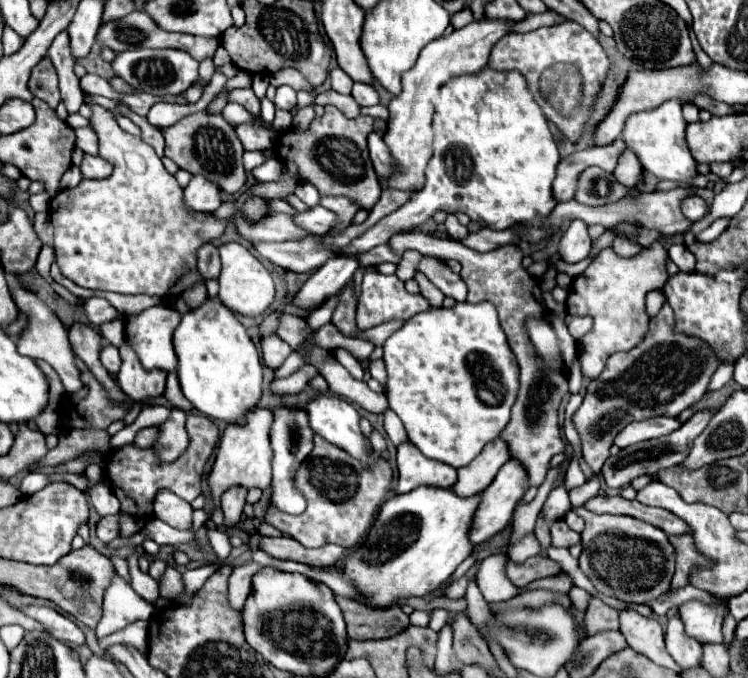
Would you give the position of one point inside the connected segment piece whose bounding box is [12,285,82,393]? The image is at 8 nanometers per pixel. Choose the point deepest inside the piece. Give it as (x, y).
(45, 338)

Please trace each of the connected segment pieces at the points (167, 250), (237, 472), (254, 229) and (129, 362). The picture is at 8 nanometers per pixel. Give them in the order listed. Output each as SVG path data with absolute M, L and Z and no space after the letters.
M84 93L84 103L92 109L90 125L92 125L92 129L94 129L96 135L98 135L100 157L114 165L114 173L112 173L108 179L102 179L102 181L84 179L84 181L80 181L80 185L74 187L74 189L62 189L62 191L50 201L48 215L50 215L50 221L52 221L52 225L54 225L54 251L56 251L56 263L58 263L60 271L62 271L70 281L74 281L74 283L78 283L80 287L86 287L86 289L114 291L114 293L122 293L122 295L140 295L140 293L144 293L144 295L158 295L158 297L164 297L164 299L166 299L166 297L168 297L168 299L176 299L176 297L180 297L190 285L194 285L196 281L202 281L202 277L200 277L200 273L198 273L198 269L196 269L196 251L198 251L204 243L210 243L212 239L220 237L220 235L224 233L228 221L218 221L218 219L214 219L214 215L188 213L188 211L184 209L180 185L176 183L174 175L170 175L170 173L164 169L164 165L162 165L160 157L154 153L154 149L152 149L150 145L146 145L142 139L138 139L138 137L126 133L124 129L120 129L120 125L116 123L114 115L112 115L108 109L100 107L98 103L94 103L94 101L90 99L88 93Z
M256 409L246 417L246 425L230 425L226 427L214 467L208 475L208 487L214 499L214 509L212 509L212 521L220 527L222 525L222 509L220 509L220 495L228 491L230 487L244 487L244 489L266 489L272 479L272 449L270 449L270 423L272 423L272 413L270 409Z
M284 213L268 215L258 223L248 223L246 219L236 217L236 227L248 241L290 241L310 235L306 229L298 227L290 215Z
M128 343L120 345L122 367L120 373L116 375L118 385L134 403L152 403L156 397L164 393L166 375L158 369L154 369L152 373L144 371L142 363L138 363L136 359L136 353L130 349L132 347Z

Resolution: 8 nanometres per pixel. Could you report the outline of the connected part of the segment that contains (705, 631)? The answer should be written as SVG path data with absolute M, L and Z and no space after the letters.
M690 601L680 607L686 633L700 643L722 643L722 621L728 607L710 607L708 603Z

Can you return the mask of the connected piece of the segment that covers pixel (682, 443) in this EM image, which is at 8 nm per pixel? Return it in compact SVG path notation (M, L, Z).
M704 409L704 411L698 411L692 419L688 419L680 429L672 431L670 435L664 435L660 439L650 439L650 441L642 441L642 443L636 443L636 445L630 445L626 449L622 449L616 457L608 457L608 461L604 463L602 467L602 479L606 481L608 487L614 487L614 489L620 489L620 487L626 487L630 485L632 479L640 477L640 475L654 475L658 473L660 469L666 469L666 467L674 467L678 463L682 463L682 459L686 459L690 447L692 447L692 441L702 433L702 429L708 425L710 417L712 417L712 409Z

